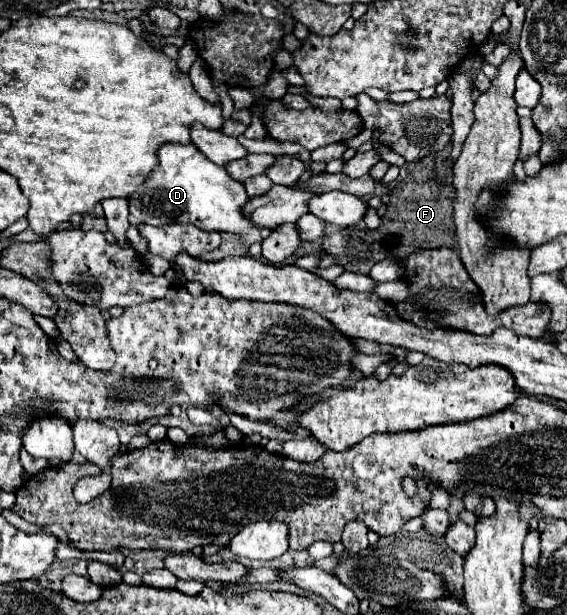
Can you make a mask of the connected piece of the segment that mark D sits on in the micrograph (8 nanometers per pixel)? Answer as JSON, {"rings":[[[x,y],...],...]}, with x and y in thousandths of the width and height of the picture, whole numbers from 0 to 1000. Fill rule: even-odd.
{"rings":[[[295,233],[280,242],[280,272],[263,285],[252,304],[228,320],[228,359],[235,366],[337,363],[358,376],[432,379],[453,366],[429,346],[439,317],[425,294],[414,294],[393,272],[376,268],[344,236]]]}

